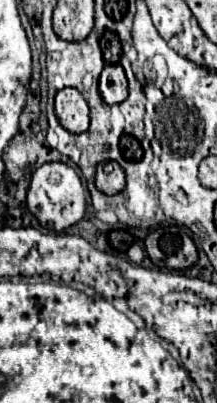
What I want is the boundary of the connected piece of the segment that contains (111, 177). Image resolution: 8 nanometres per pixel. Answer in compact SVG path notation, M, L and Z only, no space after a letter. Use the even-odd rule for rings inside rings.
M103 162L97 168L95 186L103 194L119 194L125 188L125 174L117 162Z

